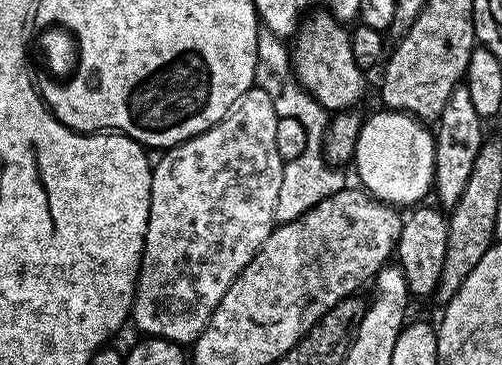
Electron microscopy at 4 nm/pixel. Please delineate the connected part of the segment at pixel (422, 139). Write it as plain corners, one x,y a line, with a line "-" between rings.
379,109
376,115
367,115
363,128
357,137
357,149
353,168
359,174
362,190
373,199
380,199
396,209
407,209
424,202
426,195
432,194
435,186
435,137
432,128
422,119
407,115
403,111

